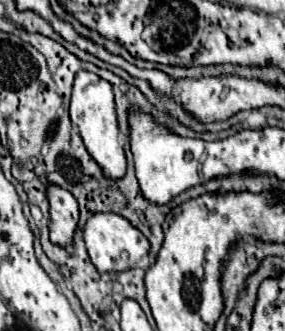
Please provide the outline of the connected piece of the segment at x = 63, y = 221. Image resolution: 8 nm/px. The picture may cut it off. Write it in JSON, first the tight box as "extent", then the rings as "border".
{"extent":[47,184,79,246],"border":[[[51,184],[47,190],[49,196],[49,232],[51,232],[51,242],[59,246],[69,246],[73,242],[73,232],[79,222],[79,208],[77,200],[71,192]]]}

